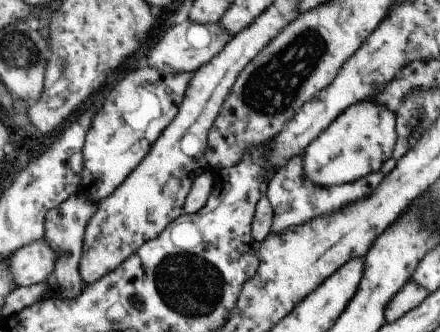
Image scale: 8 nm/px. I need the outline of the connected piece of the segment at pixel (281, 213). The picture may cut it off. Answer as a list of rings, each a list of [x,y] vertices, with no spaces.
[[[303,151],[288,159],[278,167],[269,178],[266,188],[263,189],[265,197],[271,206],[273,217],[271,220],[271,232],[279,233],[285,228],[296,227],[307,223],[310,219],[320,215],[327,215],[341,206],[364,198],[371,194],[374,187],[382,180],[380,172],[368,173],[362,179],[351,183],[319,187],[313,185],[303,173]]]

